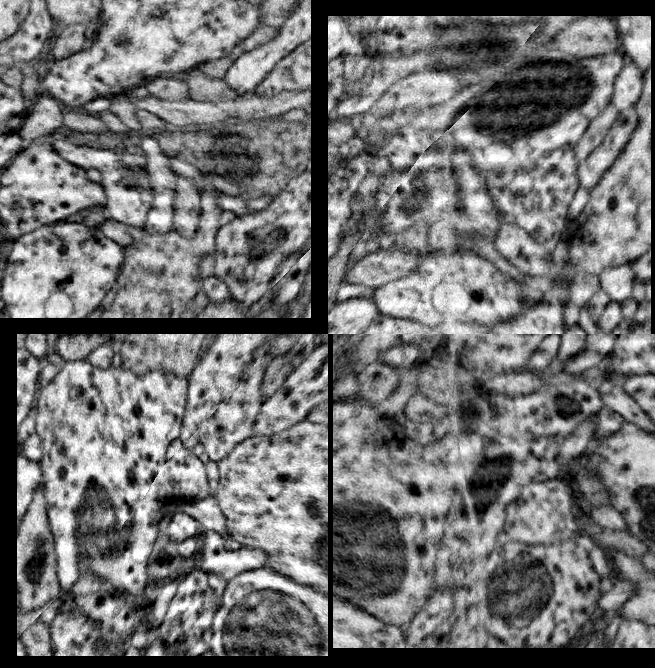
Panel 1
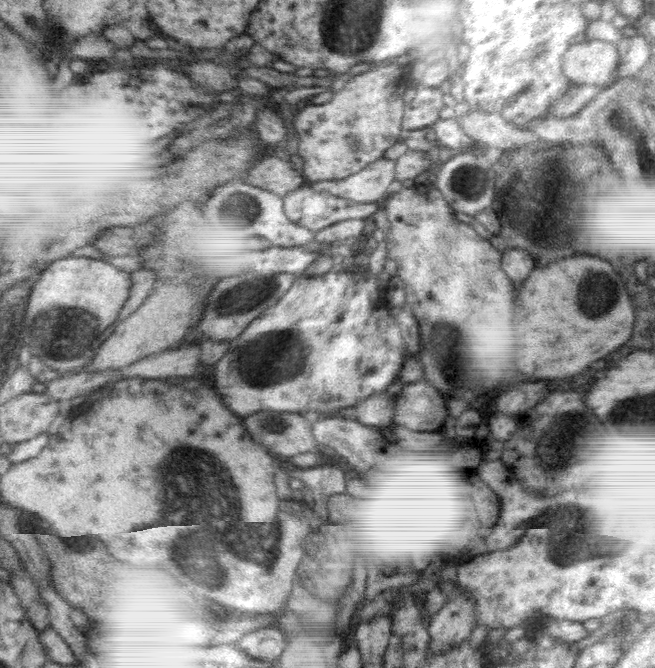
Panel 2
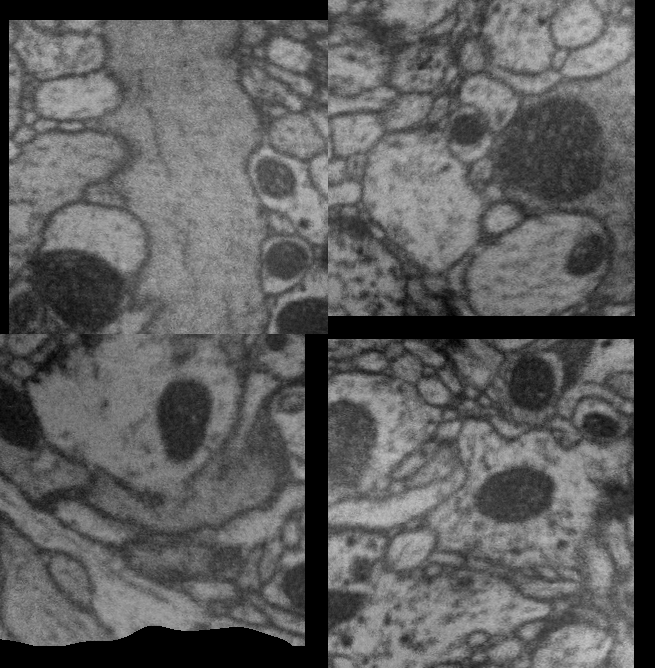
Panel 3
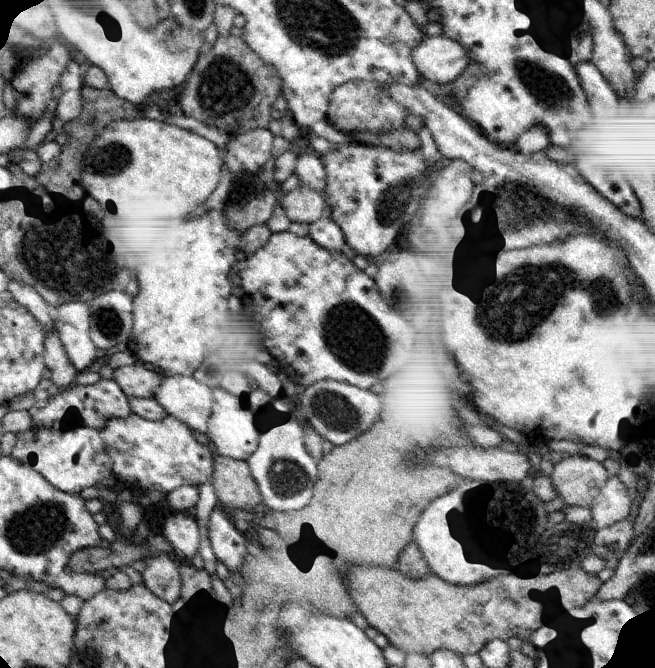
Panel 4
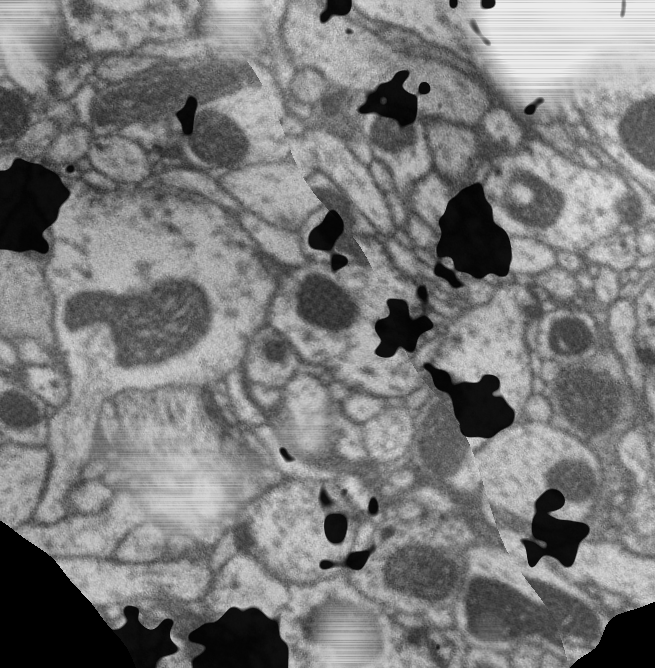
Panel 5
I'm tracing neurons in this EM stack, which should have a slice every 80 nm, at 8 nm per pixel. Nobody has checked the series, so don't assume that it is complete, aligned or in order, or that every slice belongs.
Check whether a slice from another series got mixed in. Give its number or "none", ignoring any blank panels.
1

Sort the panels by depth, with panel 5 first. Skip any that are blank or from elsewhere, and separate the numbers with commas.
5, 2, 4, 3

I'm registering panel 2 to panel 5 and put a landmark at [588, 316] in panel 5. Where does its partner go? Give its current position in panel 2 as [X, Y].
[463, 157]

